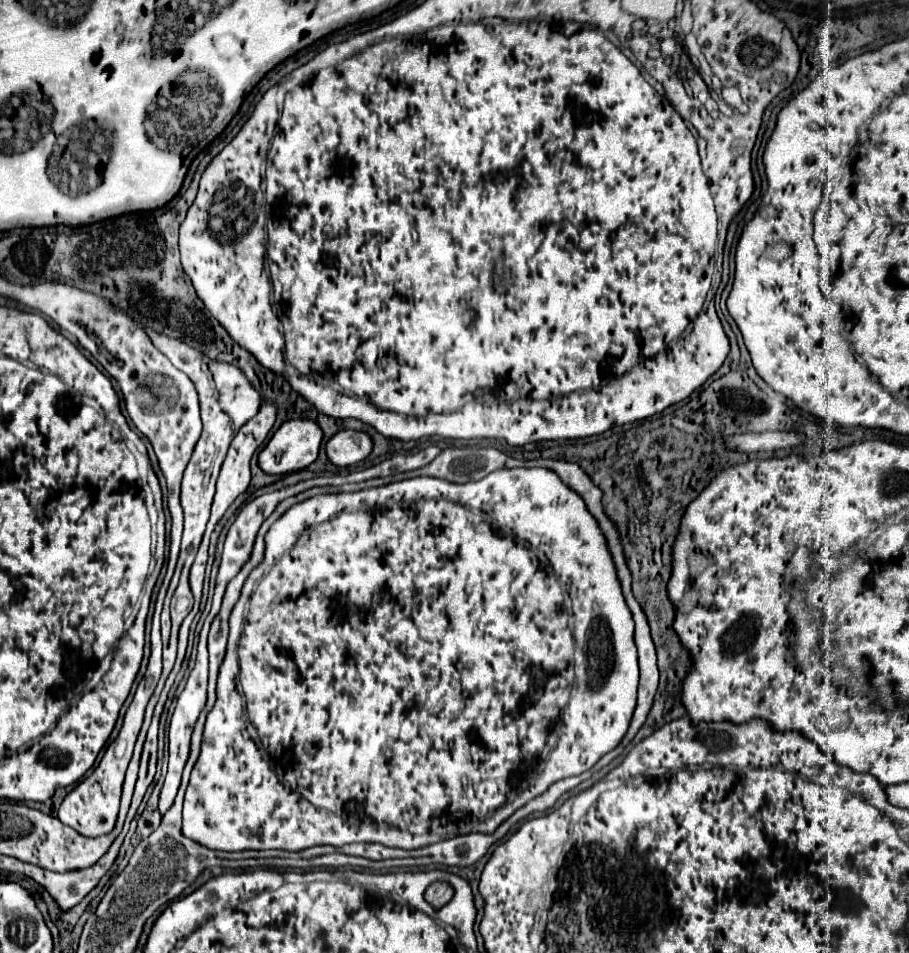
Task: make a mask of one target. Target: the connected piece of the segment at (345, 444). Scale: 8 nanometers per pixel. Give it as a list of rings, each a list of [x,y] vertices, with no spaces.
[[[340,430],[326,442],[326,456],[338,468],[358,464],[370,454],[370,450],[370,436],[356,430]]]

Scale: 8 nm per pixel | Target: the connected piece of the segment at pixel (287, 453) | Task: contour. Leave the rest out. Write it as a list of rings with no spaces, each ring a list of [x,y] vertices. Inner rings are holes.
[[[312,420],[284,422],[258,454],[258,466],[266,474],[290,474],[318,458],[322,442],[320,426]]]

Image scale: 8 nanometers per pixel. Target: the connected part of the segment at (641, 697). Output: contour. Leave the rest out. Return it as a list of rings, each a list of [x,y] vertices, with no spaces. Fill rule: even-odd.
[[[638,656],[640,662],[640,686],[638,686],[638,704],[632,716],[632,724],[628,728],[628,734],[624,736],[624,748],[628,746],[628,742],[636,736],[636,732],[640,730],[640,726],[644,724],[650,708],[652,708],[652,700],[658,688],[658,668],[656,668],[656,656]]]

